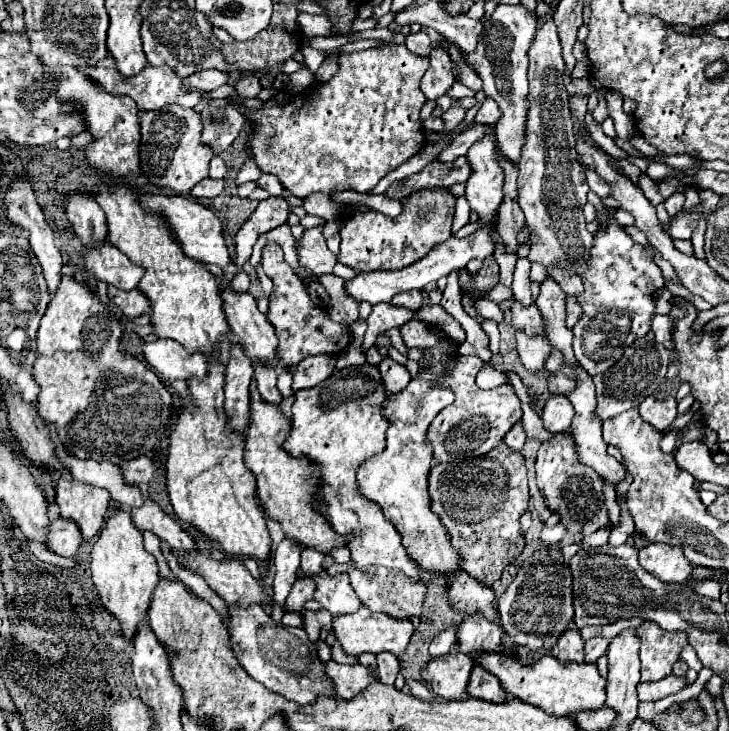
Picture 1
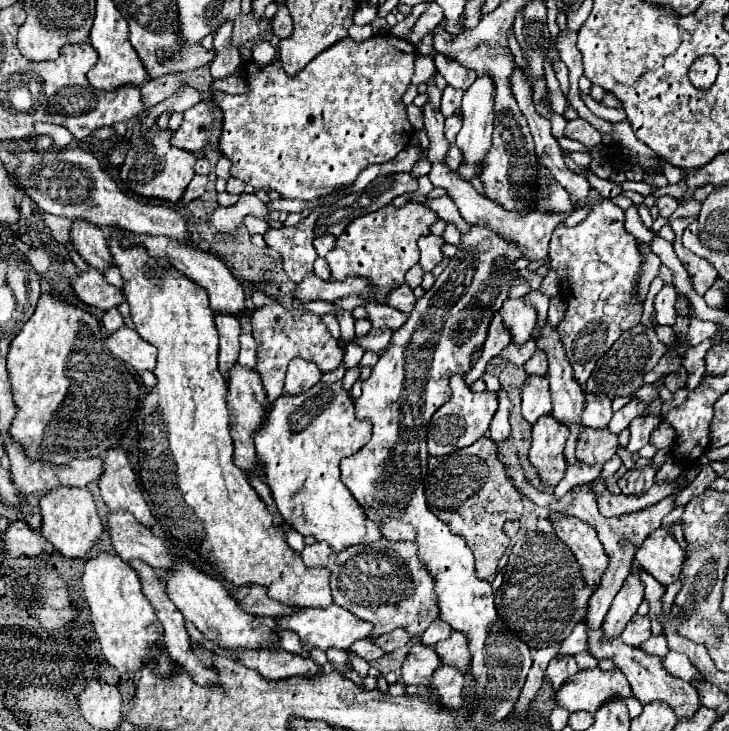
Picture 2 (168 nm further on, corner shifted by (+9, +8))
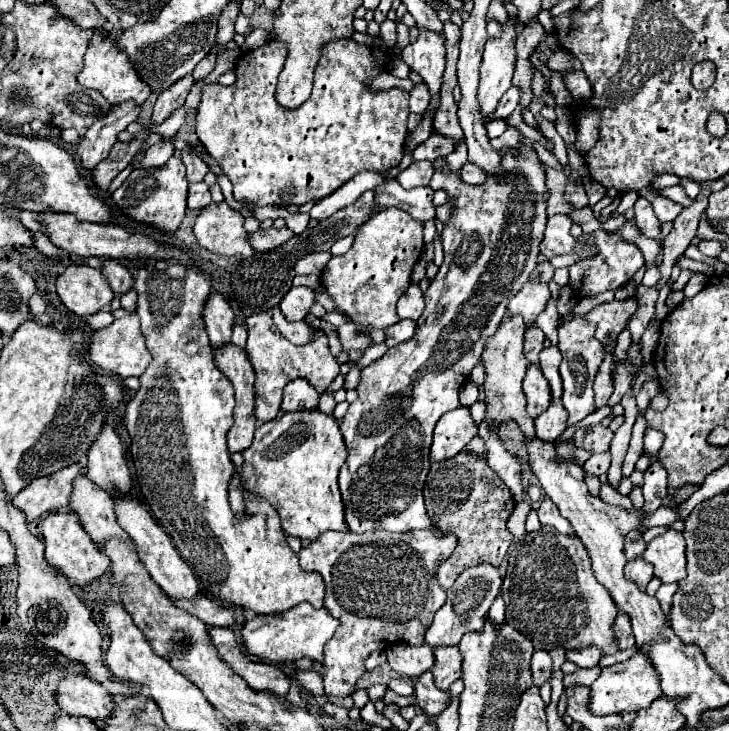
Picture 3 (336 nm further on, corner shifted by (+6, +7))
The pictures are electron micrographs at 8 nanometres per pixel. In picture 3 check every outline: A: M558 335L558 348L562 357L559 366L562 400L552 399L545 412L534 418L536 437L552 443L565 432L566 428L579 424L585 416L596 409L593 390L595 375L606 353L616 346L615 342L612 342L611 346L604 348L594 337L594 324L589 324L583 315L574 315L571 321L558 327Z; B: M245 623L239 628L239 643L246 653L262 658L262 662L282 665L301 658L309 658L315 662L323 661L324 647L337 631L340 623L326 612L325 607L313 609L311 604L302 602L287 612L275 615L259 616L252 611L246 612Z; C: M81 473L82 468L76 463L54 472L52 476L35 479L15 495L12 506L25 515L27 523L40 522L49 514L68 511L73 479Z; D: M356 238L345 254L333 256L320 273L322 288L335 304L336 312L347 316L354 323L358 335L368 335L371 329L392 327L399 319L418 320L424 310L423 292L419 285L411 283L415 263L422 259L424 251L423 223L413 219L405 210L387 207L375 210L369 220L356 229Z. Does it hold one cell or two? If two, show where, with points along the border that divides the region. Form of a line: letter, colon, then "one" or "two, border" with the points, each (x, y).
A: two, border (562, 400), (561, 403), (567, 412), (565, 417), (566, 427)
B: one
C: one
D: two, border (412, 283), (395, 304), (395, 311), (399, 318)

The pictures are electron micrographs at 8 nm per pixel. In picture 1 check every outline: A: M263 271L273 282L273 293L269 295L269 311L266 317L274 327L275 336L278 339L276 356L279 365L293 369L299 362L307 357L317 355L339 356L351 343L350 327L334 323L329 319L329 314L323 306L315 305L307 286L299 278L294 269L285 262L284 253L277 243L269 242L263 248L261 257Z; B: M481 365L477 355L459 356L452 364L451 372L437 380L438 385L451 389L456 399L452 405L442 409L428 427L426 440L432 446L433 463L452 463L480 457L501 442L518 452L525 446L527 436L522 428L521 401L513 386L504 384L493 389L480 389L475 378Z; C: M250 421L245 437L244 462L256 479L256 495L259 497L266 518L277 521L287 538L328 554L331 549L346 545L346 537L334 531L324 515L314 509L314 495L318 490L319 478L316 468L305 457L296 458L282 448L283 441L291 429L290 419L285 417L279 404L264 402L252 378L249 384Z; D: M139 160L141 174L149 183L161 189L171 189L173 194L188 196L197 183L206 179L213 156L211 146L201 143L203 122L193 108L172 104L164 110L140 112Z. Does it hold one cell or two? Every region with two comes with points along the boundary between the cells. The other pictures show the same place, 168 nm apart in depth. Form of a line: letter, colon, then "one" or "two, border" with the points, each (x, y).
A: one
B: two, border (520, 421), (504, 435), (503, 441)
C: one
D: one

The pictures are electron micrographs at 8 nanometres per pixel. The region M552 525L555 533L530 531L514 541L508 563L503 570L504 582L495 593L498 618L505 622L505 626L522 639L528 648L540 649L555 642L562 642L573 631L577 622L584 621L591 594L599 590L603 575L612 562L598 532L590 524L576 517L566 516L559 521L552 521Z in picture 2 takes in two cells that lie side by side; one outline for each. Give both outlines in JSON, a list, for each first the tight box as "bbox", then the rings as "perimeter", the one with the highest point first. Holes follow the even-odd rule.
[{"bbox":[552,516,612,594],"perimeter":[[[572,516],[552,521],[552,525],[555,535],[566,544],[579,563],[583,587],[594,594],[612,562],[598,532],[590,524]]]},{"bbox":[495,531,591,649],"perimeter":[[[530,531],[516,539],[503,572],[504,582],[495,593],[498,618],[528,648],[540,649],[562,642],[577,622],[584,621],[591,592],[583,587],[576,558],[555,533]]]}]

